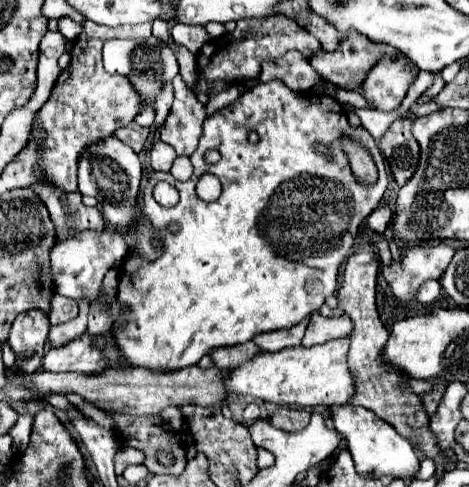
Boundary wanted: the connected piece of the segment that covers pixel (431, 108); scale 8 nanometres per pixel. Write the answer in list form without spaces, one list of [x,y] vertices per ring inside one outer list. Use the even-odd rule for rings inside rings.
[[[433,101],[426,103],[424,105],[419,105],[417,102],[415,102],[412,105],[410,111],[414,113],[417,117],[421,117],[429,115],[439,109],[441,109],[441,107],[436,103],[433,103]]]

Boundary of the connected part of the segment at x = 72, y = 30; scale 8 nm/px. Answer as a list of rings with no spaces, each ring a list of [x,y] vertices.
[[[59,17],[57,19],[59,31],[67,37],[67,39],[77,39],[77,35],[81,33],[81,25],[75,23],[71,17]]]

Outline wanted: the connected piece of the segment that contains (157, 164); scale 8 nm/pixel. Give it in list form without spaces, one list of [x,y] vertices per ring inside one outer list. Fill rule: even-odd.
[[[157,141],[150,151],[151,167],[156,172],[169,172],[175,157],[177,157],[177,153],[173,151],[173,147],[169,147],[163,141]]]

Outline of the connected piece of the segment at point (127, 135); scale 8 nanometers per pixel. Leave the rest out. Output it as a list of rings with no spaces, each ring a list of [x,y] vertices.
[[[131,123],[131,125],[127,125],[127,127],[119,129],[119,131],[117,131],[117,133],[113,133],[113,135],[117,135],[117,139],[125,141],[125,145],[133,147],[133,151],[137,151],[137,153],[139,153],[139,151],[143,149],[143,145],[145,145],[145,139],[147,139],[147,135],[149,135],[149,129],[147,129],[147,127],[139,127],[139,125]]]

